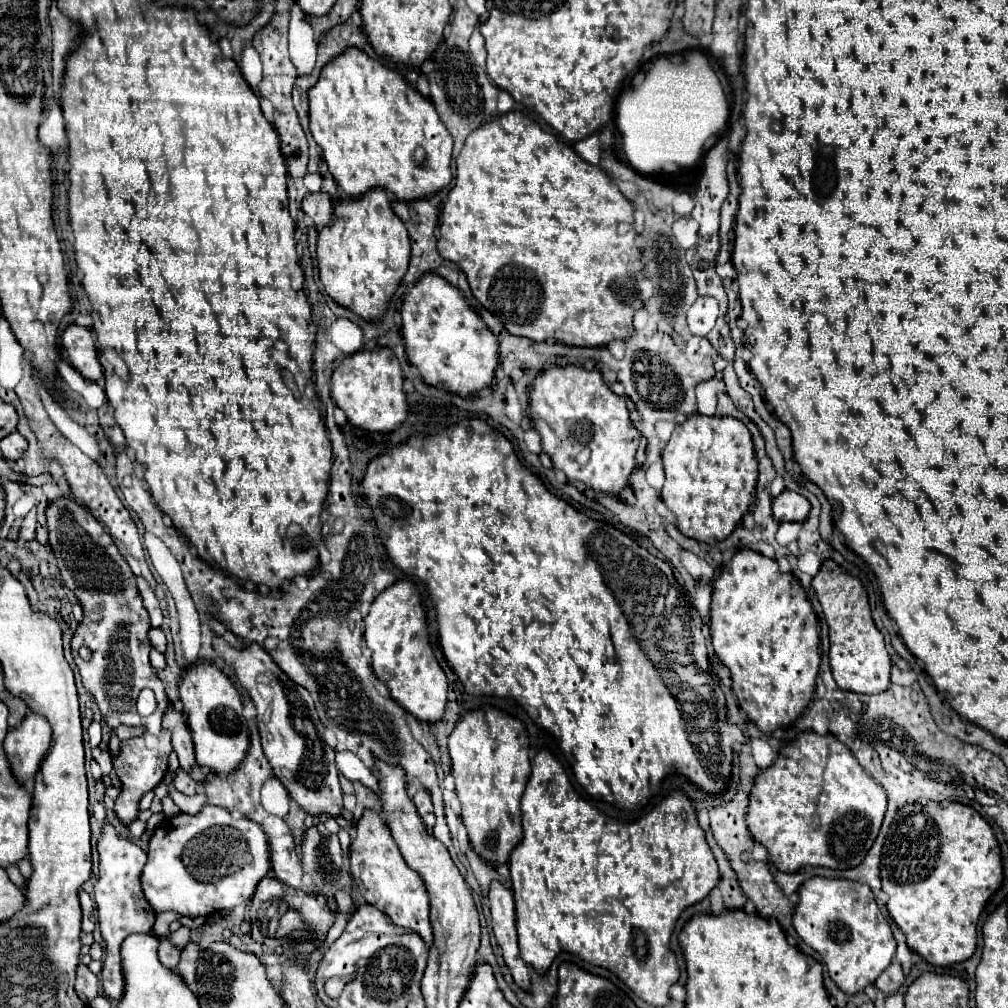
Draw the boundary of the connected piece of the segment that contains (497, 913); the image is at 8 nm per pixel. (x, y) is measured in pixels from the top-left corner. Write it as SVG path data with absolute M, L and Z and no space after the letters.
M499 882L491 884L489 890L489 904L491 904L491 922L493 934L501 948L501 956L511 970L511 976L519 988L531 992L531 974L527 964L519 956L517 944L517 926L515 926L515 904L513 894Z

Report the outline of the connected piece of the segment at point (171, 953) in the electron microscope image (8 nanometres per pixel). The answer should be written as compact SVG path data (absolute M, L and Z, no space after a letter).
M157 936L157 938L159 938L159 962L167 964L169 970L177 970L177 964L179 964L183 948L175 946L169 940L169 936Z

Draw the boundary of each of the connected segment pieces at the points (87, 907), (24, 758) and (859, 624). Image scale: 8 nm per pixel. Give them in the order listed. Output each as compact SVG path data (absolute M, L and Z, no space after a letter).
M79 892L79 900L81 900L81 908L83 908L83 932L93 932L95 928L95 908L93 902L89 898L87 892Z
M27 712L21 724L9 730L5 738L5 752L19 782L25 782L27 778L33 778L37 774L49 746L51 726L37 712Z
M825 560L819 572L811 580L813 590L823 606L825 620L829 626L829 640L831 640L831 670L837 686L841 690L857 692L857 694L877 694L887 690L891 684L891 658L887 654L885 642L877 626L873 624L867 594L857 578L843 572L833 560Z

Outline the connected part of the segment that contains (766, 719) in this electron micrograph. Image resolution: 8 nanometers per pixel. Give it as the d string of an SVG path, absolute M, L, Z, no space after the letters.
M743 548L715 578L713 602L711 602L711 642L717 658L731 672L733 692L741 710L749 720L765 734L775 728L789 728L811 704L815 696L815 678L819 674L819 636L817 616L805 590L793 574L783 574L775 560L763 554Z

